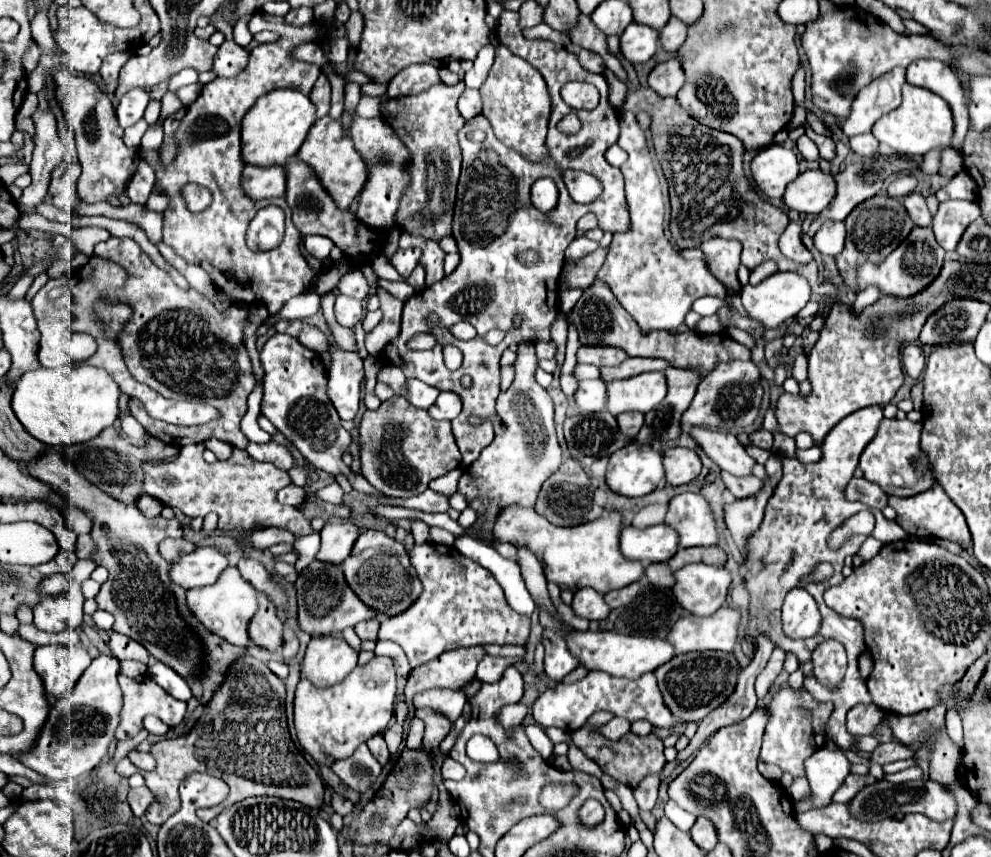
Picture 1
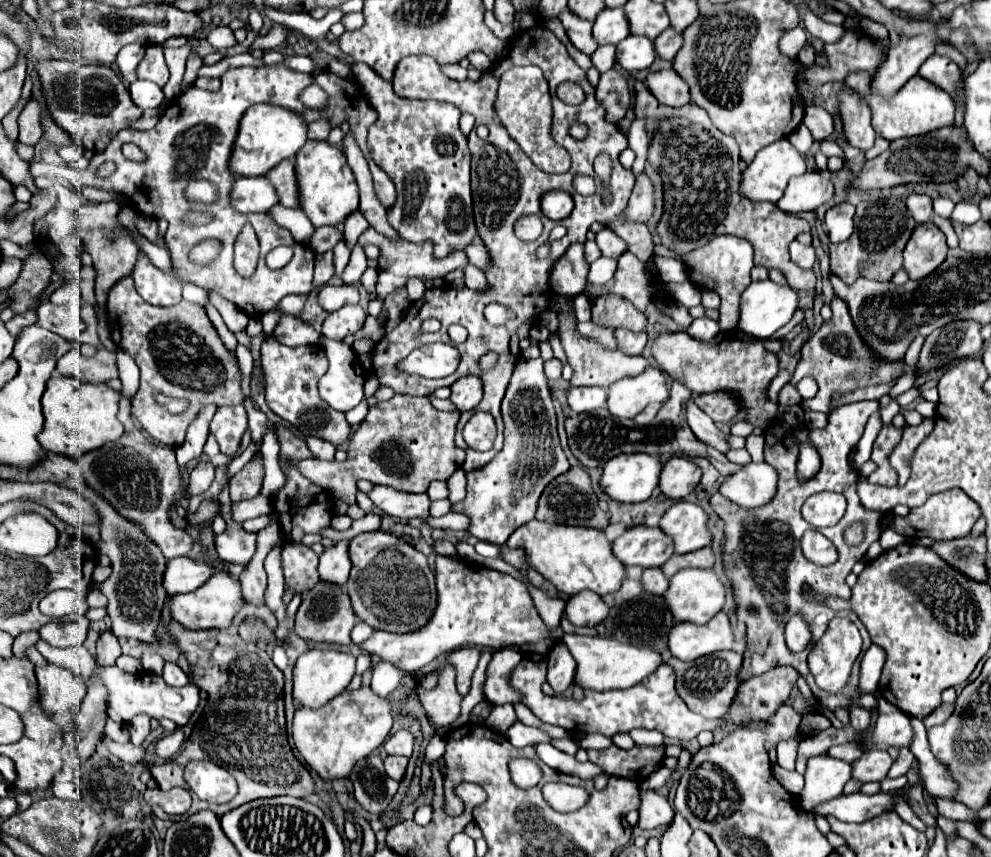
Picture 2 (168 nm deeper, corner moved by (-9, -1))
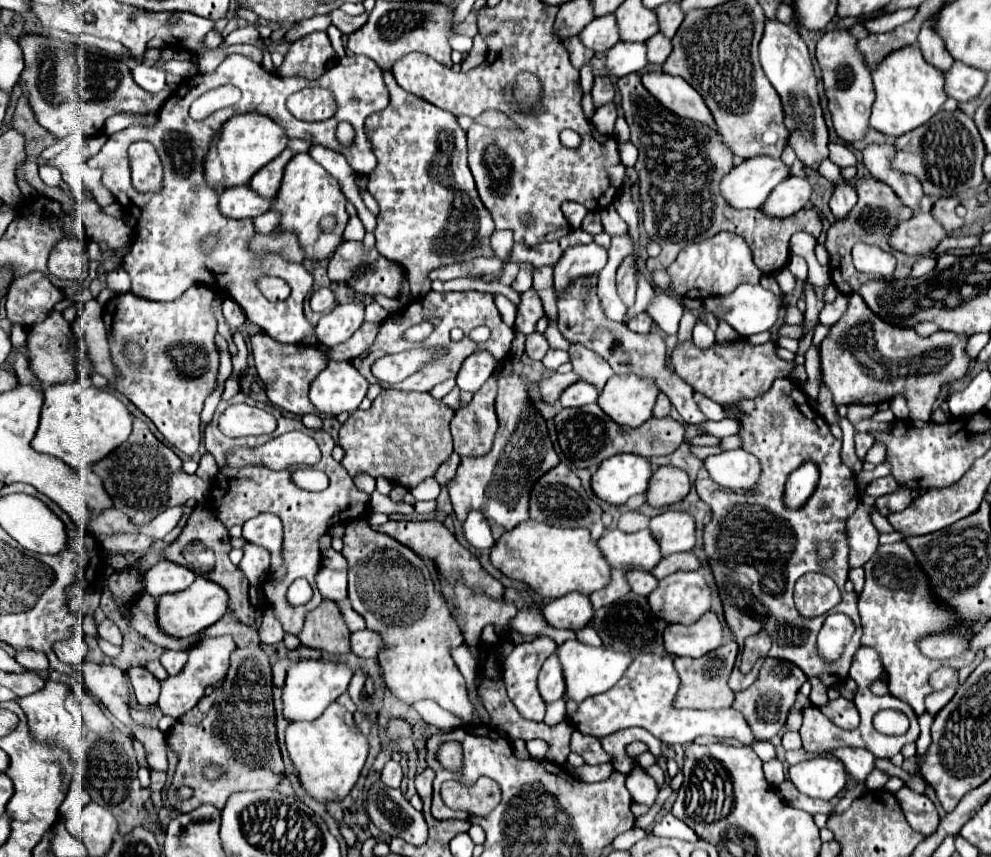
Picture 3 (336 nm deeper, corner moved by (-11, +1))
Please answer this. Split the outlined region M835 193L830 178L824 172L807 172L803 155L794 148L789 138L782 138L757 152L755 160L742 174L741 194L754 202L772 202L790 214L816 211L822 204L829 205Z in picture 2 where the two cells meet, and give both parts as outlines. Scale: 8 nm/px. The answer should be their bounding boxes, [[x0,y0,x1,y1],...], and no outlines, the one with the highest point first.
[[741,138,807,202],[776,172,835,214]]

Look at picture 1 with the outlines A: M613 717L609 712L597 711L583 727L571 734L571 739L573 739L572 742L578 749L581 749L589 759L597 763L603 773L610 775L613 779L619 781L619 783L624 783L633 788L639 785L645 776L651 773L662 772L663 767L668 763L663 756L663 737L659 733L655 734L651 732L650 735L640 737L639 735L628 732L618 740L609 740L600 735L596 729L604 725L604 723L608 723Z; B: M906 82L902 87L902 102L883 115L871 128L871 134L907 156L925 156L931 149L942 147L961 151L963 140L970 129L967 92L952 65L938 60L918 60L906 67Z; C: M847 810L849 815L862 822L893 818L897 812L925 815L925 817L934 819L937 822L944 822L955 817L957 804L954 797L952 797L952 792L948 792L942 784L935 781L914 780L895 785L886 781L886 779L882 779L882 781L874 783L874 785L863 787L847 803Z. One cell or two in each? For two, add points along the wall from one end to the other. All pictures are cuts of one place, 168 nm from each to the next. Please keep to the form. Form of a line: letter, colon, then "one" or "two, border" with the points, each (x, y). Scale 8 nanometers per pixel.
A: one
B: two, border (905, 82), (928, 88), (948, 105), (953, 121), (952, 147)
C: one

